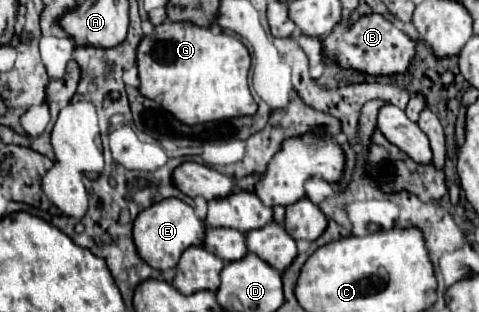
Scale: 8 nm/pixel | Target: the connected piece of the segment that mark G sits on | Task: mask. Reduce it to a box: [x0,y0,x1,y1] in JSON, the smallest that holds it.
[137,22,257,126]

